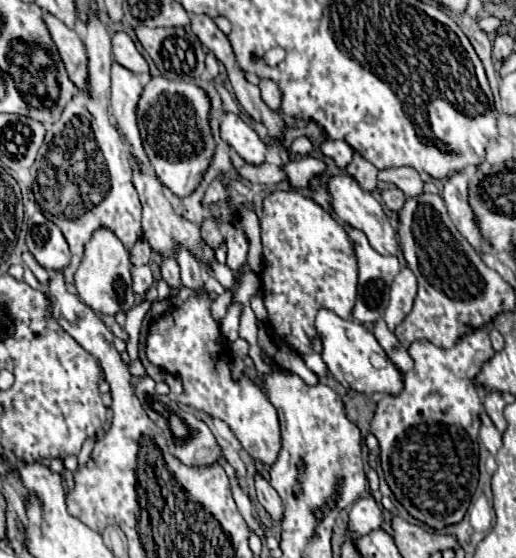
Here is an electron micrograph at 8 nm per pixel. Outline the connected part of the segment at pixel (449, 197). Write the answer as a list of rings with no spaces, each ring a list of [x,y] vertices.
[[[459,171],[453,173],[445,185],[441,187],[441,197],[449,209],[449,215],[455,223],[455,227],[459,229],[459,233],[473,245],[479,247],[481,251],[489,253],[491,247],[489,243],[481,237],[475,221],[473,221],[473,209],[467,201],[467,193],[469,193],[469,183],[467,183],[467,173]]]

